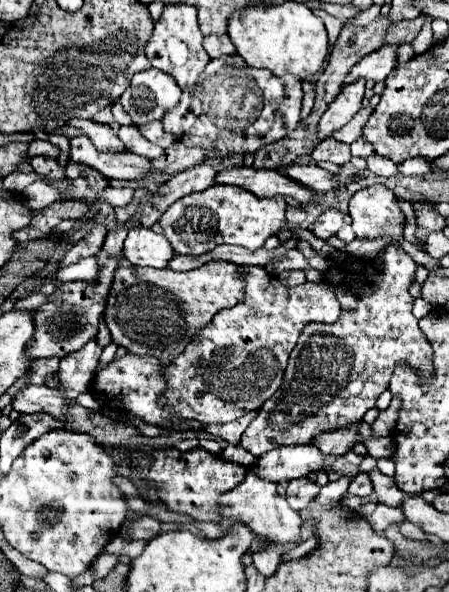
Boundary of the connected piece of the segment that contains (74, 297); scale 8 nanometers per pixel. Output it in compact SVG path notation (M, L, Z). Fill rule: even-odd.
M109 257L103 267L99 267L97 275L91 281L71 281L63 283L47 297L47 301L35 309L33 325L35 333L25 345L25 355L29 359L47 359L47 357L67 357L79 351L85 343L97 337L99 319L105 309L105 301L113 283L113 273L117 269L117 259Z

